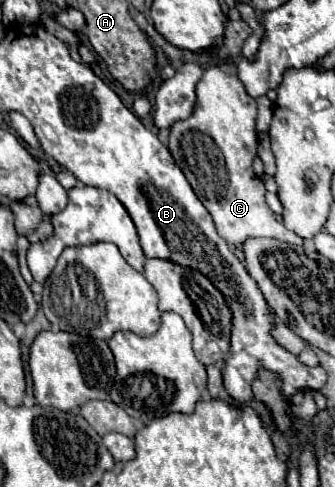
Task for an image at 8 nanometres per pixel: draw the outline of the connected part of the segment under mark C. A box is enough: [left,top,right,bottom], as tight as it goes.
[169,62,303,248]

